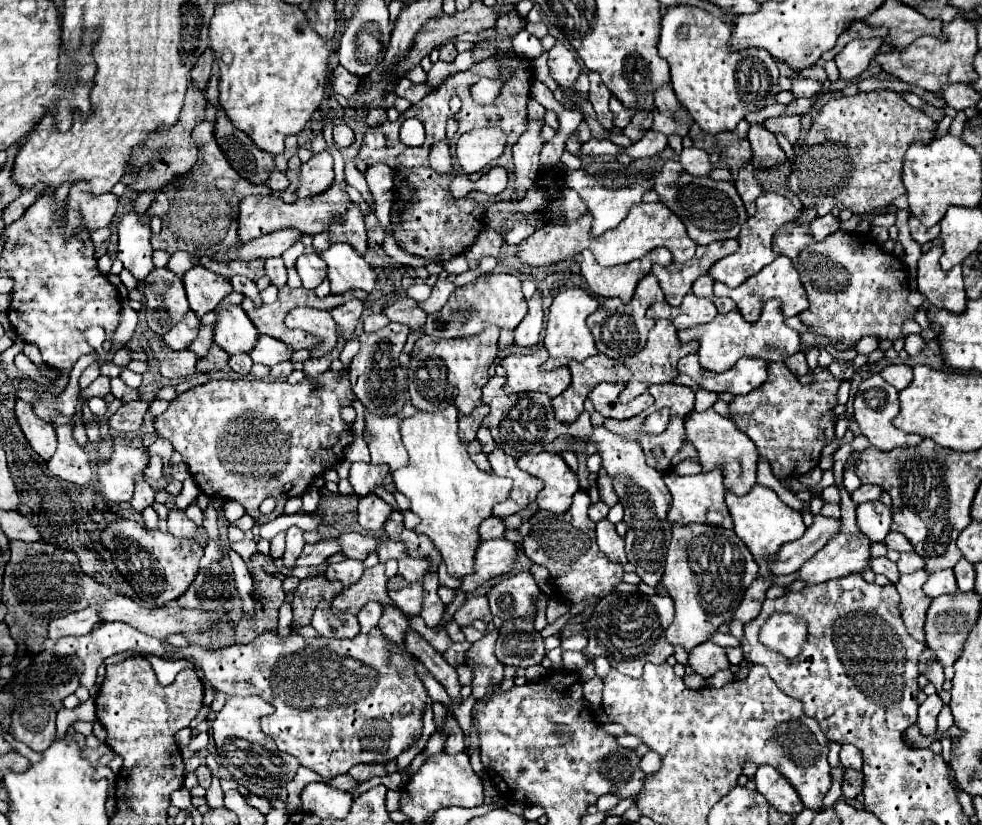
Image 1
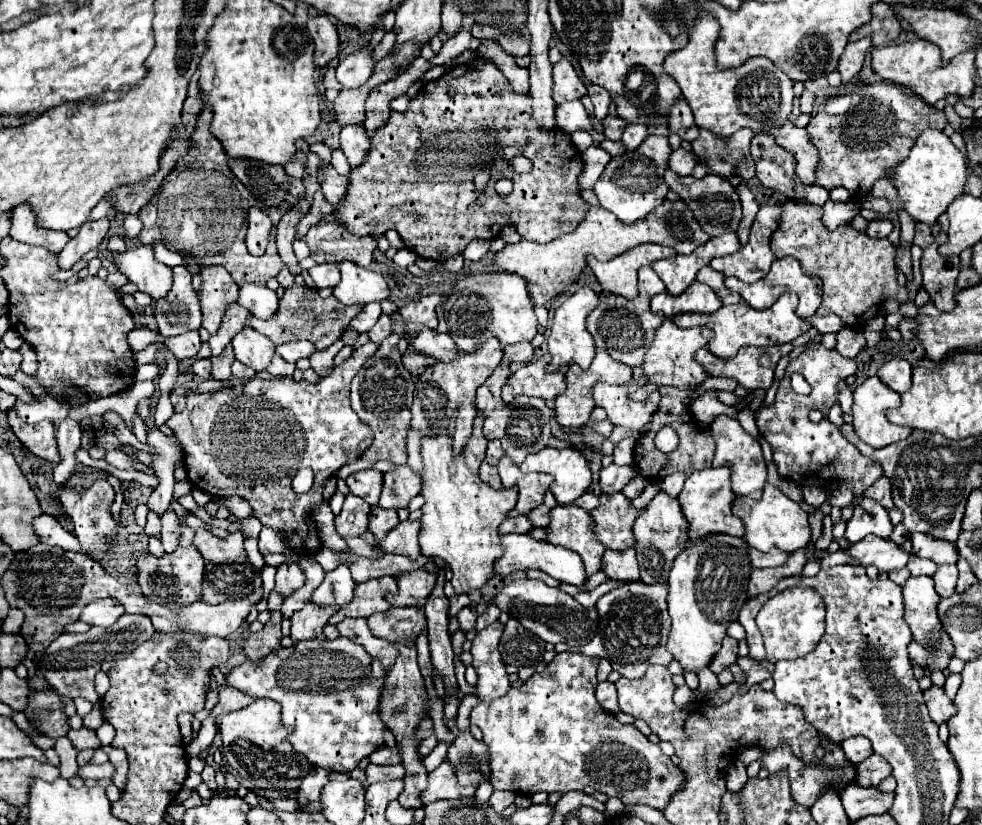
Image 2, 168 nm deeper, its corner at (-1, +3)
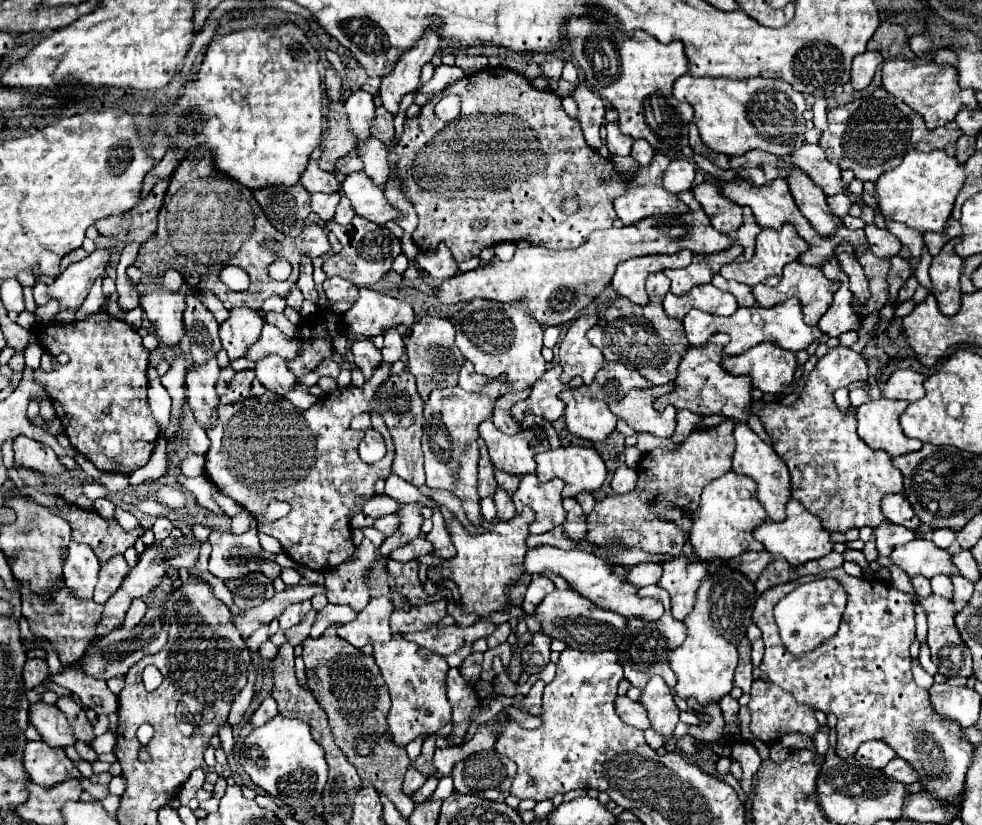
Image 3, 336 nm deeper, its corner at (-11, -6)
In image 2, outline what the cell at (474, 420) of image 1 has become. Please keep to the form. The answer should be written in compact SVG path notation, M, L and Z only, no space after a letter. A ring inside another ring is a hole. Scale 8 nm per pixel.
M478 414L478 416L474 418L472 436L470 436L470 440L468 440L466 448L464 448L466 464L470 466L472 472L478 472L478 466L480 466L480 462L484 460L484 454L486 454L486 444L488 444L488 440L486 440L486 436L482 434L482 424L484 424L484 420L482 420L482 416Z

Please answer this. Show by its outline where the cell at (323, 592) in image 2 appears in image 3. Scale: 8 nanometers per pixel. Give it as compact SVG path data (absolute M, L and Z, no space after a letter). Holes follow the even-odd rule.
M326 605L318 615L316 621L310 629L312 637L320 637L330 625L338 625L338 623L348 623L356 617L356 613L348 607L348 605Z

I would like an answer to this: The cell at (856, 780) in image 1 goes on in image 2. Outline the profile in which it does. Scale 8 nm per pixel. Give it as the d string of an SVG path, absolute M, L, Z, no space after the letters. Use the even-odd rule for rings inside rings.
M872 754L864 762L856 764L856 772L858 772L856 784L862 788L870 788L870 786L878 786L880 780L890 776L890 764L884 758Z

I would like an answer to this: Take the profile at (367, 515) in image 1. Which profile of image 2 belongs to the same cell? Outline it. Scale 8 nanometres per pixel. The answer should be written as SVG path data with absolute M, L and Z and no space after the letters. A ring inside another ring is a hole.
M372 506L370 510L370 524L368 530L374 534L376 540L382 540L388 530L392 530L398 524L398 516L394 510L384 510L380 506Z

